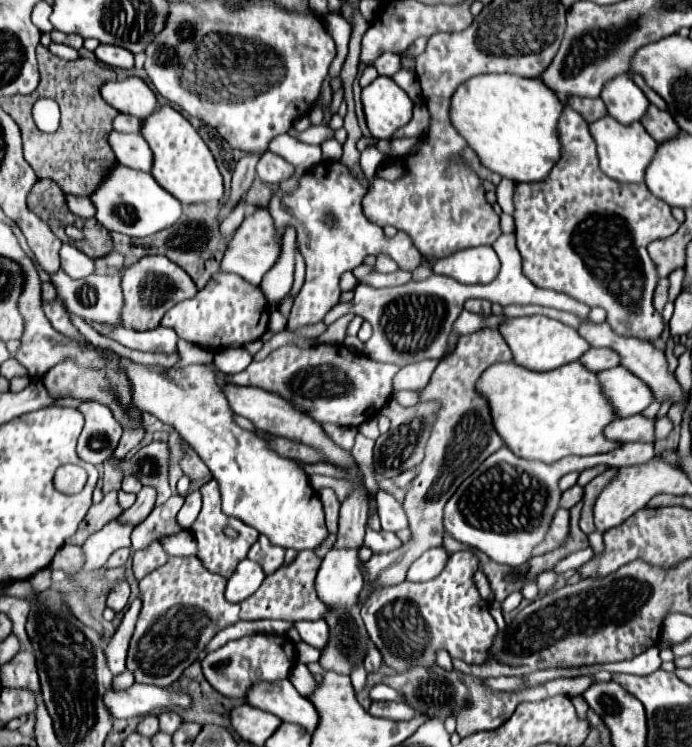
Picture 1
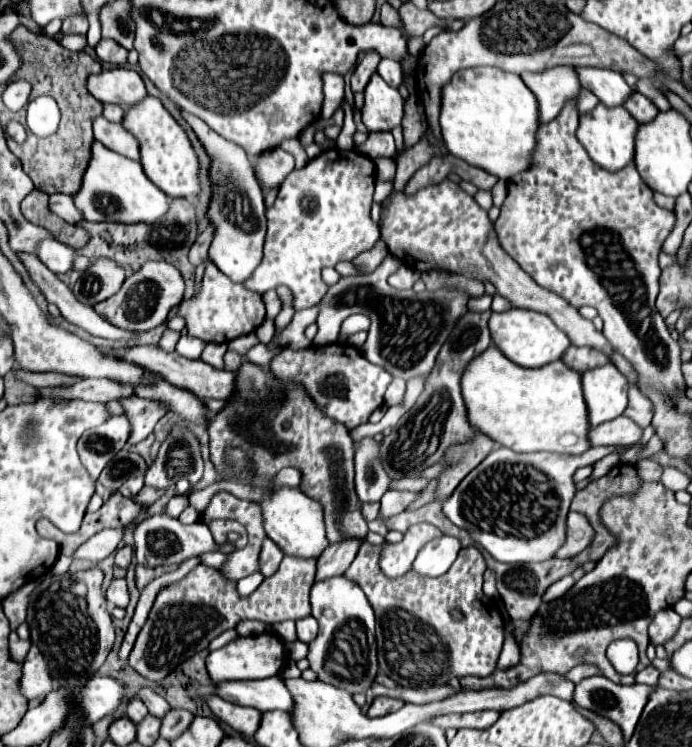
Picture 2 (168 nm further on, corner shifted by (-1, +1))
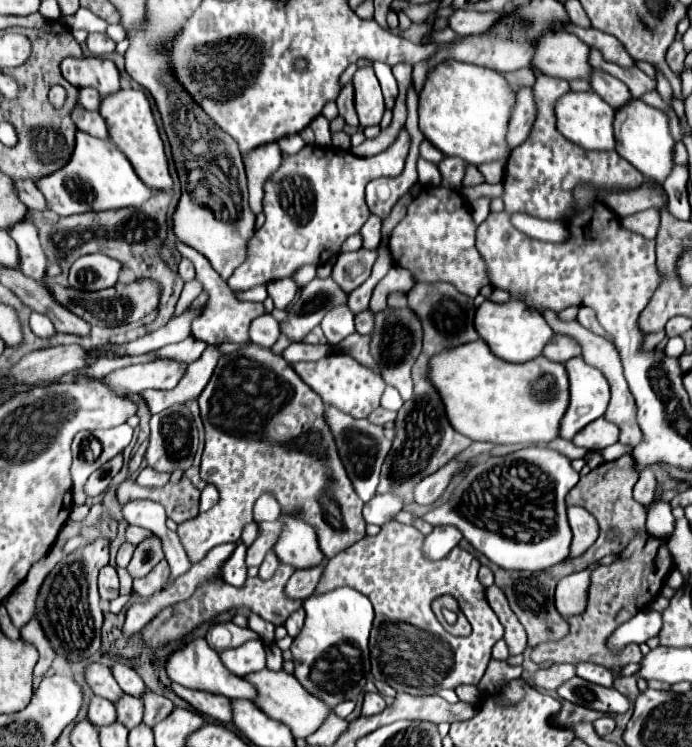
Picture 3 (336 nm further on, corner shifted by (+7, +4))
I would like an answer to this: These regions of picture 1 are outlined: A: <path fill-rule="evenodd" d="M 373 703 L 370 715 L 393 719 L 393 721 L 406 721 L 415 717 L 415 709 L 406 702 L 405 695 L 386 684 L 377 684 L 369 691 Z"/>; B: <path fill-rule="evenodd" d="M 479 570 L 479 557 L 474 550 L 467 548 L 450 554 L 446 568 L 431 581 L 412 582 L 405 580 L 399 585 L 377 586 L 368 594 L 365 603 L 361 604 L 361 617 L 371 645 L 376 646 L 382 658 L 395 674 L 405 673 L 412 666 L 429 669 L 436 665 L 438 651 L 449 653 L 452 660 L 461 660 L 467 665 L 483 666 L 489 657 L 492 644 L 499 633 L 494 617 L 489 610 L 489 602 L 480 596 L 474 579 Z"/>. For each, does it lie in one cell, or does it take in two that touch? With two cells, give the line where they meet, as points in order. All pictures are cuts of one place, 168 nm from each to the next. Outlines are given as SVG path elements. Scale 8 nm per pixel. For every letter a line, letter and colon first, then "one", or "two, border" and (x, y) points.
A: two, border (373, 702), (375, 700), (405, 702)
B: one

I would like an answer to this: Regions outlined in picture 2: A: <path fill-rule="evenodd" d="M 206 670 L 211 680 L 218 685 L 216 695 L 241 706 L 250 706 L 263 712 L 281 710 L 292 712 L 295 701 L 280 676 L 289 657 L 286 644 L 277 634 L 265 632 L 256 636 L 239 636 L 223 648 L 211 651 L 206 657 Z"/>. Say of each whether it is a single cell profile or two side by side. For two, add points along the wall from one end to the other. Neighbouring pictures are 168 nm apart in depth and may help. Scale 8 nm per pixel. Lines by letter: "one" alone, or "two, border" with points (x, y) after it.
A: two, border (279, 675), (262, 677), (256, 680), (230, 680), (221, 682), (218, 685)

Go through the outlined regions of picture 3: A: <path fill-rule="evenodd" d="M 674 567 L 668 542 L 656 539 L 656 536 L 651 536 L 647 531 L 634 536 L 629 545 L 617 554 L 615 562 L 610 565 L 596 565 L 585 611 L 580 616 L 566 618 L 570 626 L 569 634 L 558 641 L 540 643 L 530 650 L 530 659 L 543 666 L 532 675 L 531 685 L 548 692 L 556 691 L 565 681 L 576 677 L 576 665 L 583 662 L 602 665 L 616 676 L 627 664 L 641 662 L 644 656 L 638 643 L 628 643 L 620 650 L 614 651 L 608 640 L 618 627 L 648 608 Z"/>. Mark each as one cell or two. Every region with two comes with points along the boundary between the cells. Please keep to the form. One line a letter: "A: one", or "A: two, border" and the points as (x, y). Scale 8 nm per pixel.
A: two, border (575, 665), (573, 663), (550, 663), (543, 666)

